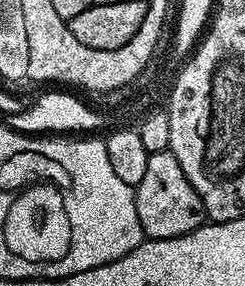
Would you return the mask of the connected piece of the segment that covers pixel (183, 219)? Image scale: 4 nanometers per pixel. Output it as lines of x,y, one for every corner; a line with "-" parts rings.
150,153
147,172
144,173
143,179
139,179
135,192
141,232
146,238
175,239
206,224
203,199
199,199
199,191
191,187
191,179
183,175
183,167
179,167
179,159
175,159
173,153

